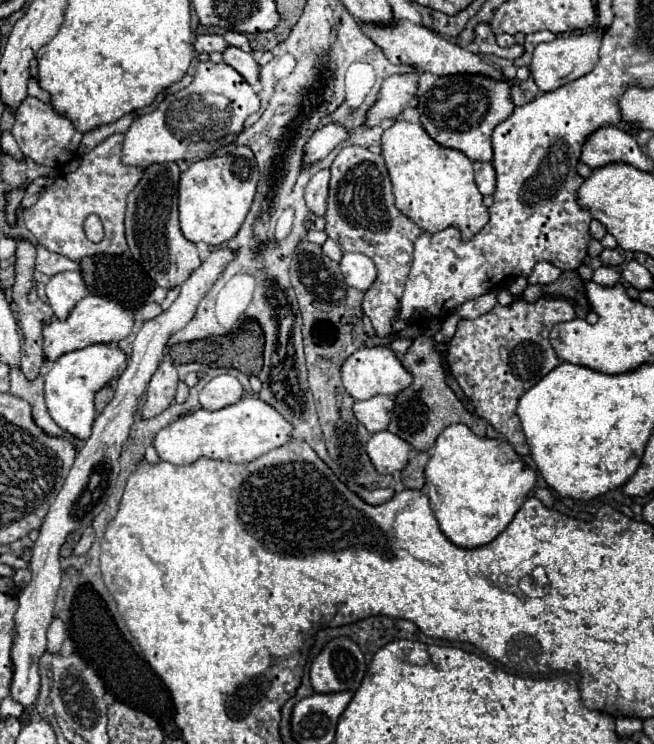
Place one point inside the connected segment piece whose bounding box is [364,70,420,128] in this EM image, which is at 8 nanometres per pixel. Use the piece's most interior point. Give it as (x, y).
(398, 90)

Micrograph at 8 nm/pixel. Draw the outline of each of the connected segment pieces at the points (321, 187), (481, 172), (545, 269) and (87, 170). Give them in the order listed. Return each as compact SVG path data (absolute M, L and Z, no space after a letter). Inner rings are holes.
M320 170L318 174L312 176L312 180L306 186L306 206L316 216L324 216L326 214L328 182L330 182L330 172L328 170Z
M474 162L474 182L478 186L478 190L486 196L492 194L496 188L496 172L494 166L490 162Z
M538 262L527 280L529 284L539 283L548 285L556 281L560 274L560 269L554 266L554 264L550 264L550 262Z
M112 134L110 138L100 142L92 152L84 154L78 170L58 176L56 182L38 198L38 202L32 208L24 210L26 228L36 236L38 244L70 260L82 260L84 256L96 254L128 252L124 238L126 196L142 178L142 168L122 164L122 140L124 134ZM90 214L100 216L104 226L104 238L98 244L90 242L84 234L84 220Z

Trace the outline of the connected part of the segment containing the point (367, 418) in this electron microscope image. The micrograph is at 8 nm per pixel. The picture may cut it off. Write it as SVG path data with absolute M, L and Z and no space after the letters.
M372 396L362 402L354 402L354 414L356 418L368 428L368 432L380 432L388 428L388 422L392 418L394 400L388 396Z

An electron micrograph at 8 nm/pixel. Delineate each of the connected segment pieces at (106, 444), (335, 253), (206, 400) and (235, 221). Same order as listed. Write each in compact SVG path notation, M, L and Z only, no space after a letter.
M230 248L210 252L202 260L200 268L192 270L188 280L180 286L180 296L174 300L174 304L168 310L164 310L162 314L158 314L156 318L146 320L142 324L142 328L138 330L138 334L132 342L132 356L128 358L128 366L118 376L118 380L114 384L112 402L96 416L94 426L92 426L92 436L84 442L84 446L76 454L76 460L64 480L64 486L58 492L54 504L50 506L50 510L42 522L40 538L34 542L34 548L32 548L32 560L30 560L32 580L18 596L20 606L14 614L14 640L12 640L12 650L10 650L10 660L12 660L10 698L22 706L24 714L34 712L34 702L36 702L38 690L40 690L38 660L40 660L42 652L46 650L46 630L54 618L52 610L54 610L56 594L60 590L60 580L62 580L60 546L64 544L66 536L72 530L90 526L92 520L102 512L108 496L112 494L112 490L116 486L118 456L120 456L122 444L128 438L130 426L134 422L134 412L138 410L138 404L140 404L140 398L148 386L148 380L152 378L158 364L162 362L168 338L192 320L198 302L214 286L214 282L220 278L226 264L234 260L234 256L236 256L236 252Z
M330 238L322 244L322 252L324 252L328 258L332 258L332 260L340 260L340 258L342 258L340 246L338 246L334 240L330 240Z
M220 374L210 380L200 392L200 404L204 410L220 410L224 406L236 404L244 396L244 388L238 378L230 374Z
M238 146L226 156L210 156L190 164L180 176L180 226L190 242L206 242L212 246L224 244L240 230L258 182L256 158L248 146Z

